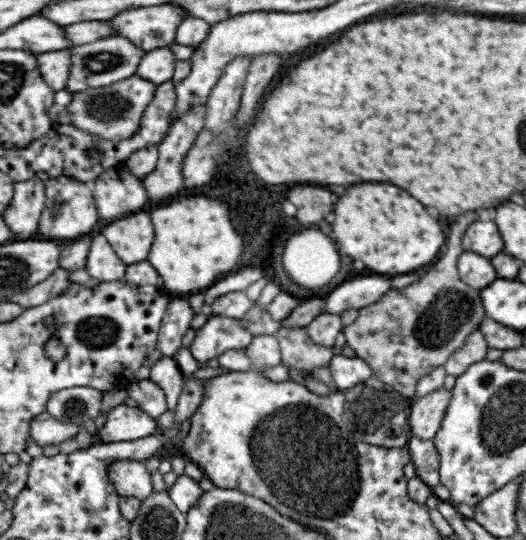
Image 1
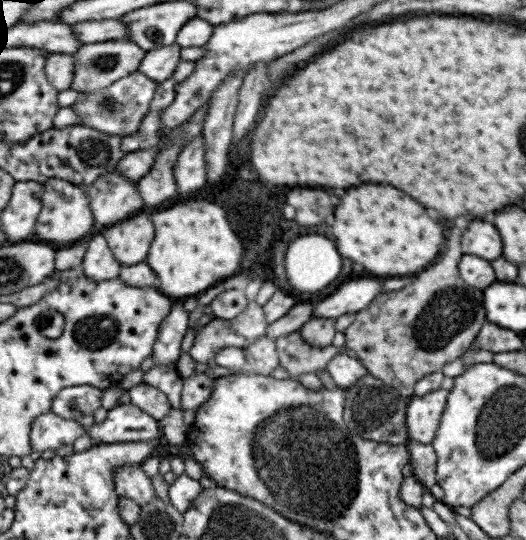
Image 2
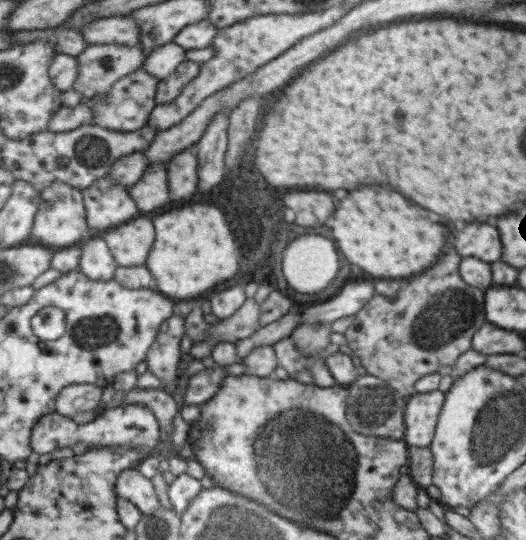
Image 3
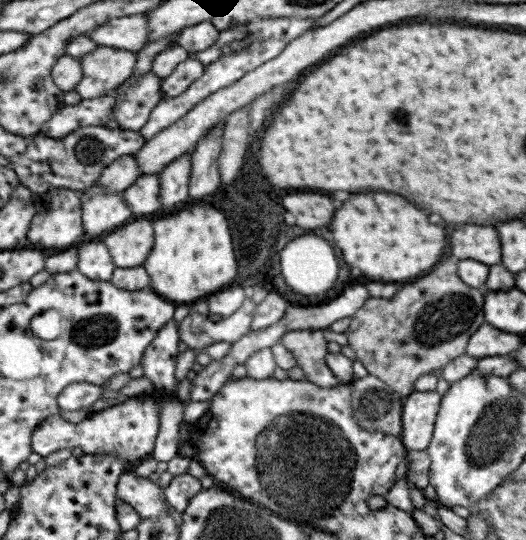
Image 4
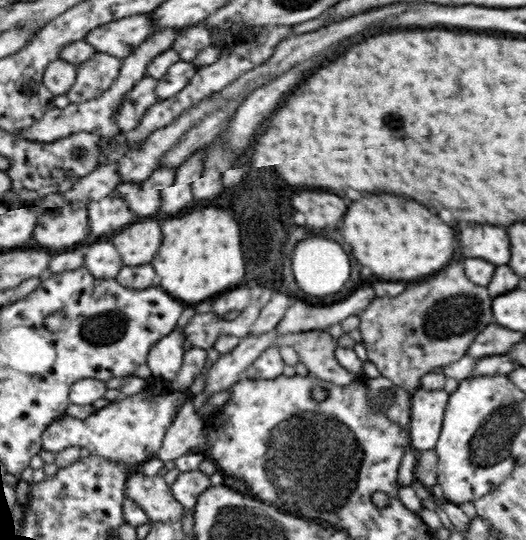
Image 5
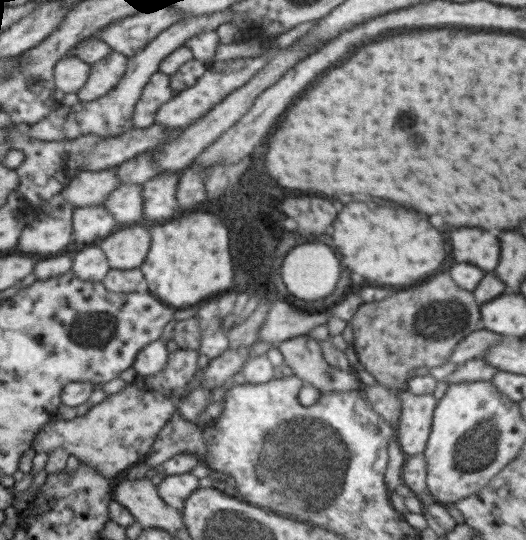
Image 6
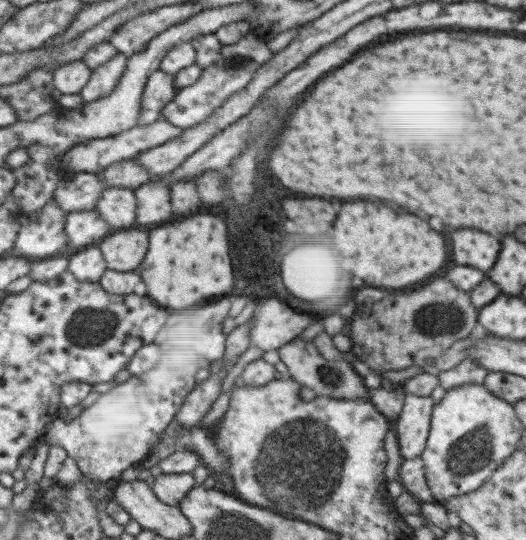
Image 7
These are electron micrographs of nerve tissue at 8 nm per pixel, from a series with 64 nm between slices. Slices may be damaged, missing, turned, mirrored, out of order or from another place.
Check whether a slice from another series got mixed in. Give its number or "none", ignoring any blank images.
none

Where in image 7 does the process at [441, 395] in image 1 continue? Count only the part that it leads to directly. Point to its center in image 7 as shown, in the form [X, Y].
[412, 429]

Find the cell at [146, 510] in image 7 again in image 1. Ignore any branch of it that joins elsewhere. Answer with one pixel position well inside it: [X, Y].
[131, 478]

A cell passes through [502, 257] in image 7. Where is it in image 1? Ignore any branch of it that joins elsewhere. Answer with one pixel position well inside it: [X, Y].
[523, 232]

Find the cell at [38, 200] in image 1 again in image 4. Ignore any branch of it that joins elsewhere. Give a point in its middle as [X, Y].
[7, 229]

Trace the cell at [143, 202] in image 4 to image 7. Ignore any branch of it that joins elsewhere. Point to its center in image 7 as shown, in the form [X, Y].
[116, 205]

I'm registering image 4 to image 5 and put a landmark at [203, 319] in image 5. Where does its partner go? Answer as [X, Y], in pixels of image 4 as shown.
[193, 322]

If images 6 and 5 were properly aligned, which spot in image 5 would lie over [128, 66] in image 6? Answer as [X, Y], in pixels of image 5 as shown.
[118, 69]

